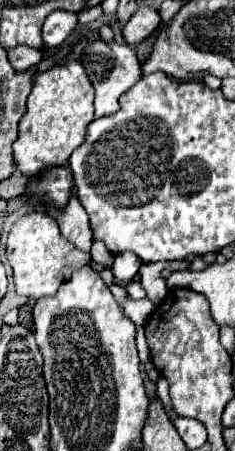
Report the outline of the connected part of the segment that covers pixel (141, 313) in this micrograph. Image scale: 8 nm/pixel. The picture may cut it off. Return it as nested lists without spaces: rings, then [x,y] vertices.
[[[115,283],[115,285],[121,287],[121,289],[115,289],[113,297],[121,303],[119,307],[123,309],[123,313],[125,313],[125,315],[135,323],[135,325],[143,325],[143,323],[149,319],[149,315],[153,313],[155,305],[153,305],[147,297],[141,299],[141,301],[137,301],[137,299],[129,297],[129,293],[125,291],[125,287],[123,287],[121,283]]]

